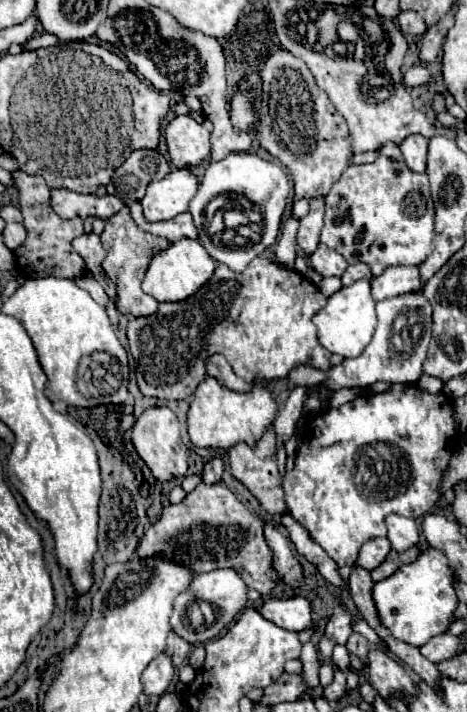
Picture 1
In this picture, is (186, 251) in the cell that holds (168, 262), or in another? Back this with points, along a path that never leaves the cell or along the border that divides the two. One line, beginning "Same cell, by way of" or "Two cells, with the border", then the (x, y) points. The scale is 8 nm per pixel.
Same cell, by way of (175, 251)

